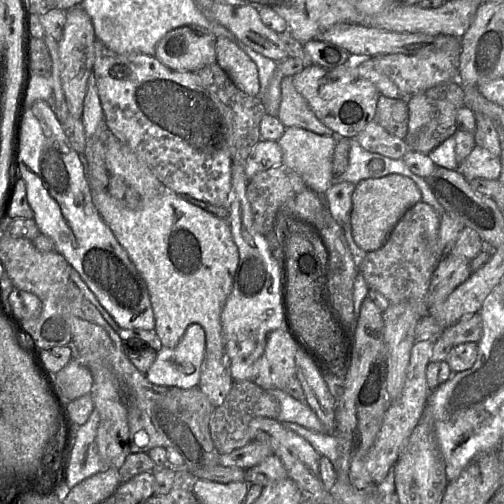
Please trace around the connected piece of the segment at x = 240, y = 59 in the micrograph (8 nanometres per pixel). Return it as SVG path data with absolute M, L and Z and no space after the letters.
M216 38L216 61L234 84L250 96L257 97L260 90L258 69L252 59L232 40Z

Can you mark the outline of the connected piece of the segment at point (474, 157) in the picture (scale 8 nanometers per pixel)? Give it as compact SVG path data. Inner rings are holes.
M479 145L474 147L458 168L467 180L474 178L498 179L501 169L500 157Z

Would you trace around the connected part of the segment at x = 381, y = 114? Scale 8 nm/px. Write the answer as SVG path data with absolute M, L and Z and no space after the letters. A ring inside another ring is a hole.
M381 94L374 120L393 136L405 139L409 120L407 99L389 98Z

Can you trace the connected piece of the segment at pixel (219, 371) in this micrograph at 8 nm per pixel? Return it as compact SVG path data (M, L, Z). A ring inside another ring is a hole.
M163 188L160 193L149 199L142 199L141 205L134 209L124 207L108 191L91 190L91 196L100 216L146 282L155 317L154 331L163 347L177 346L191 324L198 324L204 329L206 350L198 388L215 408L219 407L230 392L233 383L225 351L221 312L232 290L239 263L239 251L233 240L228 219L219 218L191 204L168 188Z

